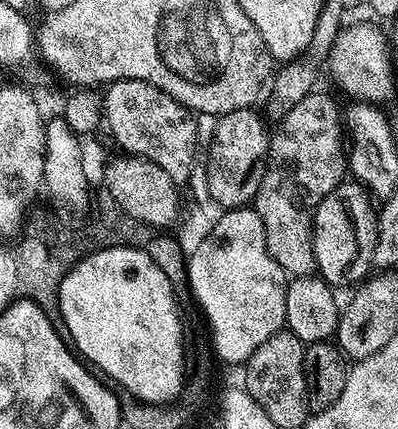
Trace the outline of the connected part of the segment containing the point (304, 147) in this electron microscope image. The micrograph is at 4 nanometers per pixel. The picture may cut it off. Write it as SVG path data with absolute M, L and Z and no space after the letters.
M316 90L301 98L301 102L297 102L297 106L293 106L293 110L289 110L289 114L278 121L276 128L279 129L276 132L274 129L269 136L267 163L253 207L261 218L261 226L265 226L265 242L273 262L277 262L277 266L281 266L288 277L310 277L316 271L313 250L315 211L337 185L344 183L349 172L349 156L345 151L345 120L334 98L326 96L322 90Z

